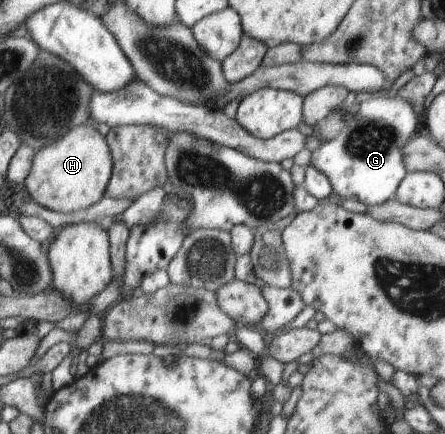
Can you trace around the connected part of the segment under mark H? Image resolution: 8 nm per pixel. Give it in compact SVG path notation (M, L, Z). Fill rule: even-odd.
M88 124L74 126L68 134L36 150L24 184L34 202L50 210L68 214L96 204L112 174L112 156L104 136Z

